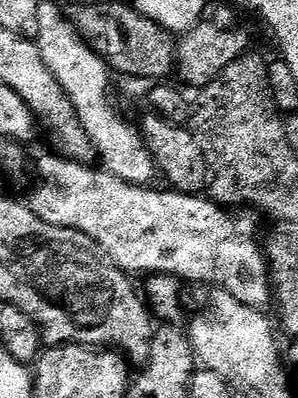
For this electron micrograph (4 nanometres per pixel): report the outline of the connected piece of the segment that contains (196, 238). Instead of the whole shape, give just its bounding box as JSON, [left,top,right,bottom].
[32,152,270,308]

